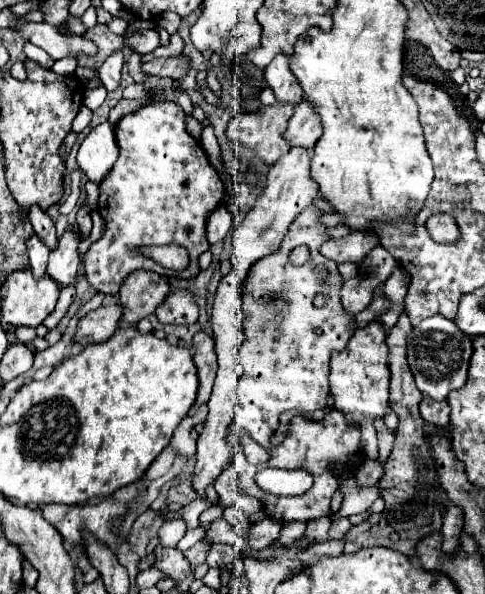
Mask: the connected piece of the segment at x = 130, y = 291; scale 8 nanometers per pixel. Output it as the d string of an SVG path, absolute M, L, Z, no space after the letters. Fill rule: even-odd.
M135 271L131 273L117 295L119 303L123 305L123 327L135 325L139 319L155 313L155 309L165 301L169 295L169 283L165 277L151 273L151 271Z

